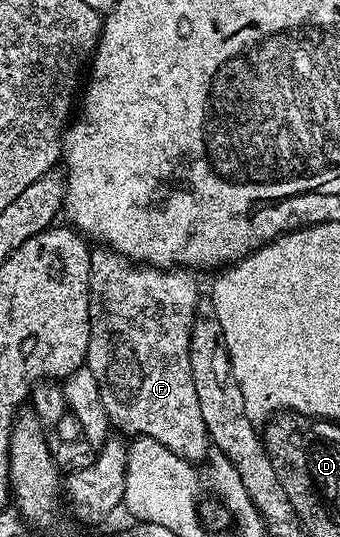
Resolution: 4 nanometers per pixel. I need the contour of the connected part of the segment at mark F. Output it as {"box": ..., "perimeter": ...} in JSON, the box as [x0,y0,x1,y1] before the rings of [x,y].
{"box":[85,246,209,462],"perimeter":[[[106,246],[96,247],[91,253],[91,329],[85,367],[93,370],[93,378],[101,386],[101,406],[105,406],[112,429],[119,431],[120,428],[127,438],[148,436],[164,444],[181,460],[199,462],[209,449],[209,441],[189,360],[191,327],[201,299],[201,293],[195,289],[195,276],[191,270],[153,268],[150,264],[128,260]]]}

